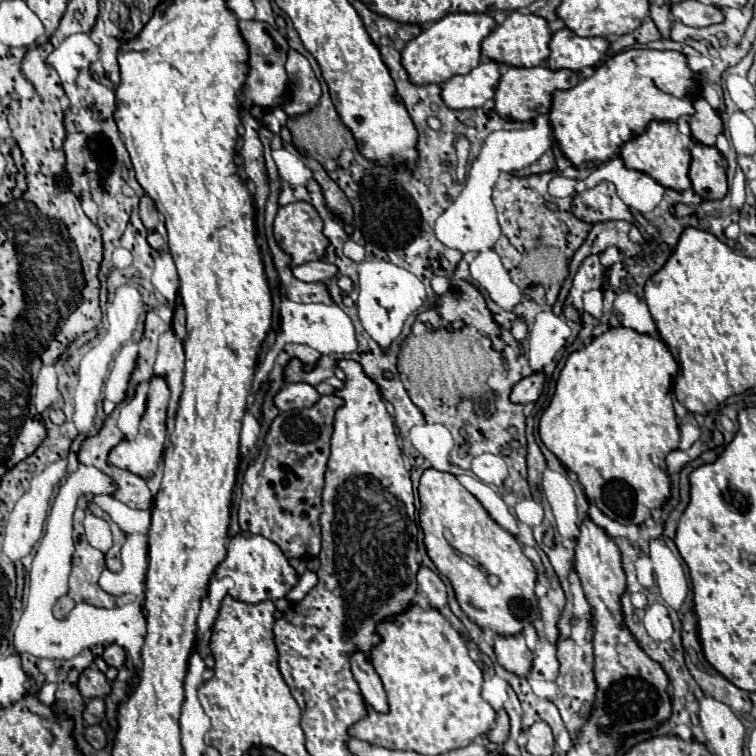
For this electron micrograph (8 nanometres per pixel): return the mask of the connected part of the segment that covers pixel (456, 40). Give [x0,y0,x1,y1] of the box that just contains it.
[402,13,496,85]

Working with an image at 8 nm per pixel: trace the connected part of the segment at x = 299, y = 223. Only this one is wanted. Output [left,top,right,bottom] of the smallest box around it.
[274,203,328,265]

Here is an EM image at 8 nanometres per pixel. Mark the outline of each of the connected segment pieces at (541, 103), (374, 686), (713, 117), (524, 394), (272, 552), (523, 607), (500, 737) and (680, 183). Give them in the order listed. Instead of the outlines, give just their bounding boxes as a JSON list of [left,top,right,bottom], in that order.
[[494,65,580,121],[350,651,388,713],[690,97,722,145],[510,373,544,405],[214,531,298,603],[418,467,540,633],[488,709,508,745],[622,121,692,191]]

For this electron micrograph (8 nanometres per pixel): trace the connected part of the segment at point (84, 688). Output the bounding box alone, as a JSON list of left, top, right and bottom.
[78,667,110,699]

